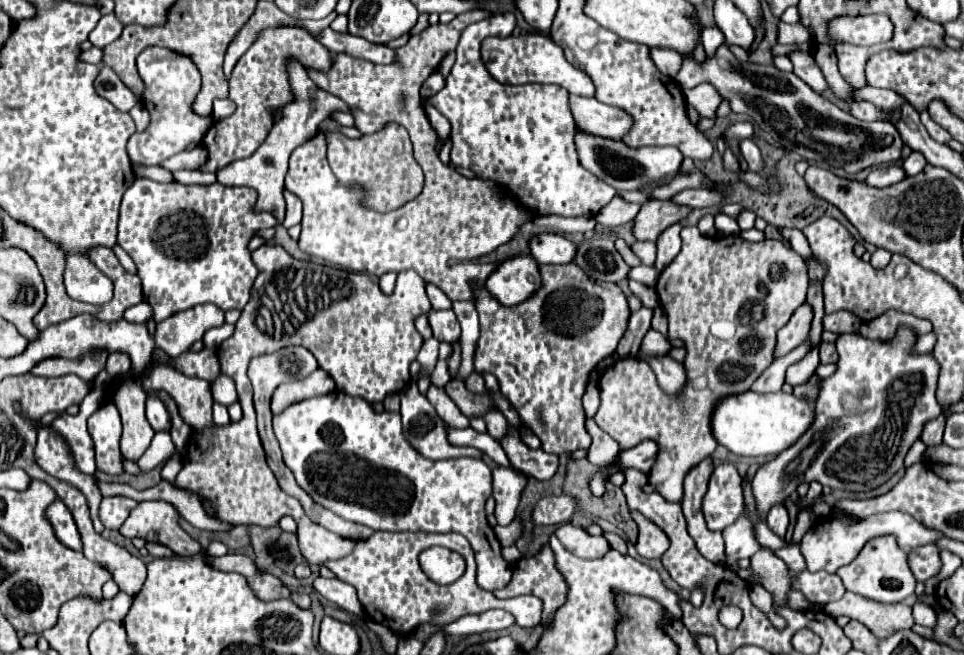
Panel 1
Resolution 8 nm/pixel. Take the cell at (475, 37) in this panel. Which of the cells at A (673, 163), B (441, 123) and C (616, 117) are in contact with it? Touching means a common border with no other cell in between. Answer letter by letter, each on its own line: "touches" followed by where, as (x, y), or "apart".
A: touches (588, 170)
B: touches (441, 113)
C: touches (571, 113)

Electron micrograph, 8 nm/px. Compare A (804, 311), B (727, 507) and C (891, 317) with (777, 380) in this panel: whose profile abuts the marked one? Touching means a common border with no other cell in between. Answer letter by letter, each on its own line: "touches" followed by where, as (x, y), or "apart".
A: touches (792, 348)
B: apart
C: apart

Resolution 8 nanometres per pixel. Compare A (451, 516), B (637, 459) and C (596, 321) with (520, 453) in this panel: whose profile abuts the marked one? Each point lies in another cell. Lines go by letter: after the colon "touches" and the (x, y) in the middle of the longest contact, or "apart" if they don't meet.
A: apart
B: apart
C: touches (549, 452)

